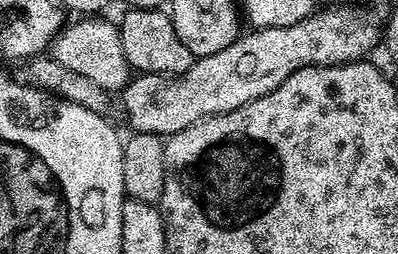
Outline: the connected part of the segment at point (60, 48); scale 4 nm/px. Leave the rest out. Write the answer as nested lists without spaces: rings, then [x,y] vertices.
[[[76,19],[76,22],[65,24],[50,46],[51,56],[55,57],[62,67],[67,67],[77,75],[83,75],[98,87],[109,91],[122,91],[130,80],[130,66],[126,51],[122,51],[120,30],[115,24],[100,19]]]

